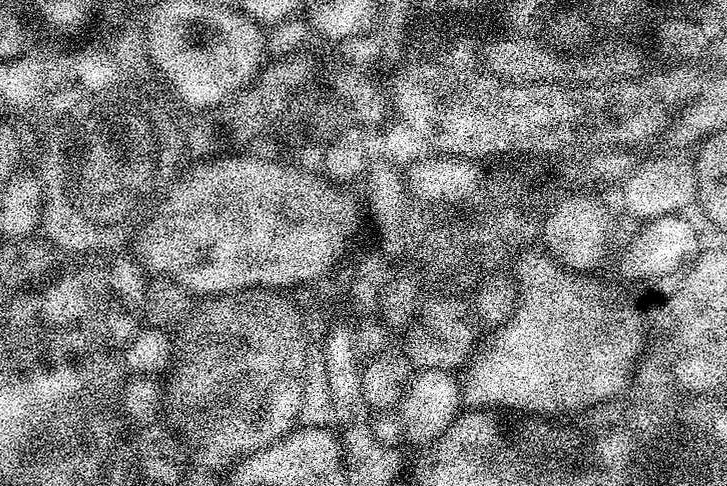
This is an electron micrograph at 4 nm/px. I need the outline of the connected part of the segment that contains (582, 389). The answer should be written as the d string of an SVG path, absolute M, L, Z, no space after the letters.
M525 251L519 257L518 263L514 268L514 279L520 290L520 301L516 307L516 313L512 321L501 328L499 332L489 335L477 347L470 363L467 365L466 373L468 377L462 380L462 400L468 406L495 406L497 409L513 408L516 414L531 414L537 417L549 418L568 418L573 414L586 411L592 406L607 404L623 397L632 380L632 374L641 363L640 351L646 348L646 324L642 319L640 321L640 312L632 304L627 304L616 292L611 292L604 284L592 280L596 278L585 278L580 274L573 274L560 267L551 256L543 251L530 252Z

